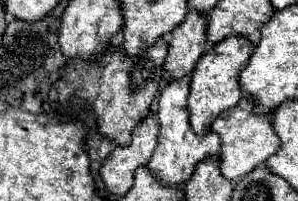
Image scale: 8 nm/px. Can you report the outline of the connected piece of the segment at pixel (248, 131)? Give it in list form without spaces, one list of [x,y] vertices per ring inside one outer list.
[[[241,97],[237,107],[225,109],[215,119],[211,129],[221,137],[221,173],[229,181],[237,181],[245,177],[249,171],[263,165],[267,157],[271,157],[279,149],[281,141],[273,131],[271,121],[273,121],[273,113],[255,113],[255,105],[249,97]]]

